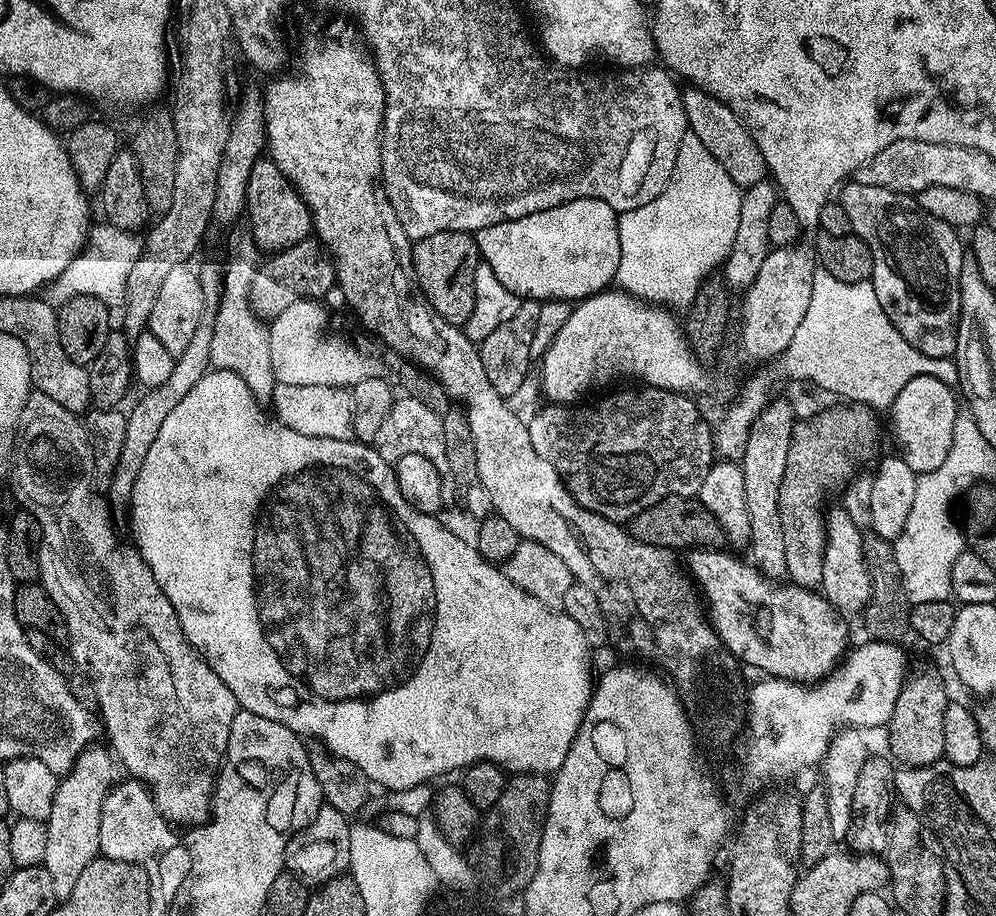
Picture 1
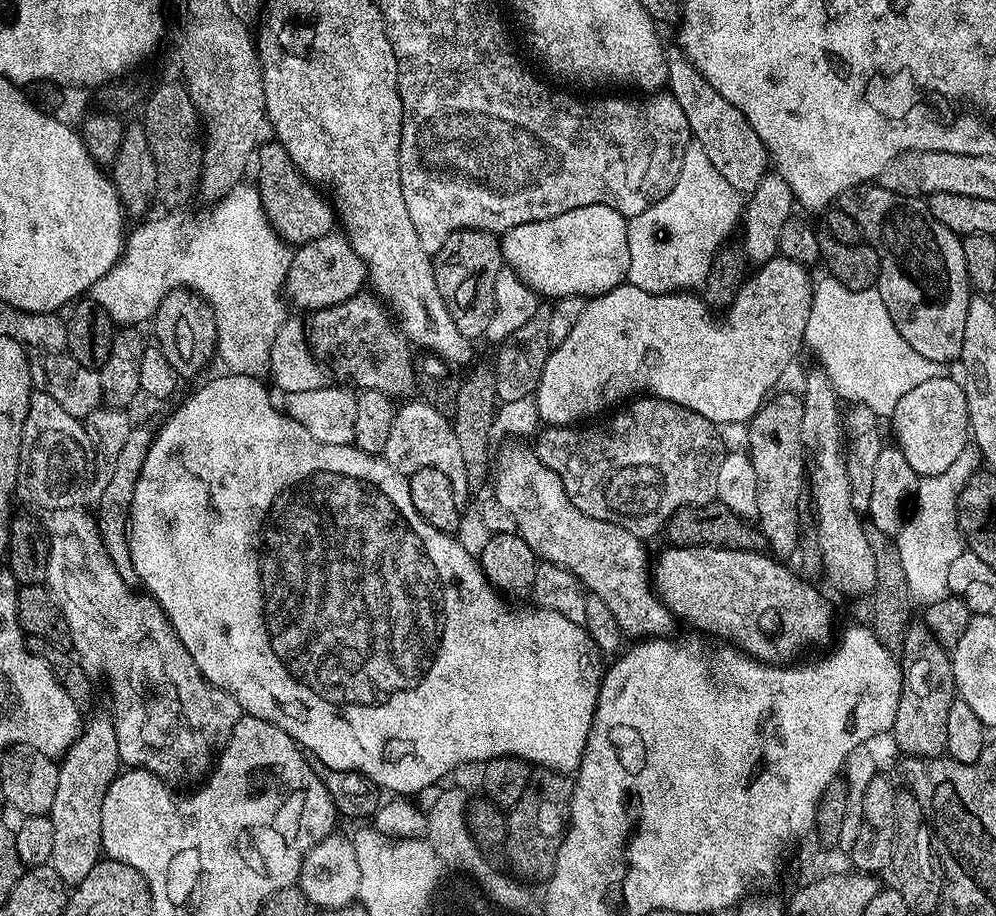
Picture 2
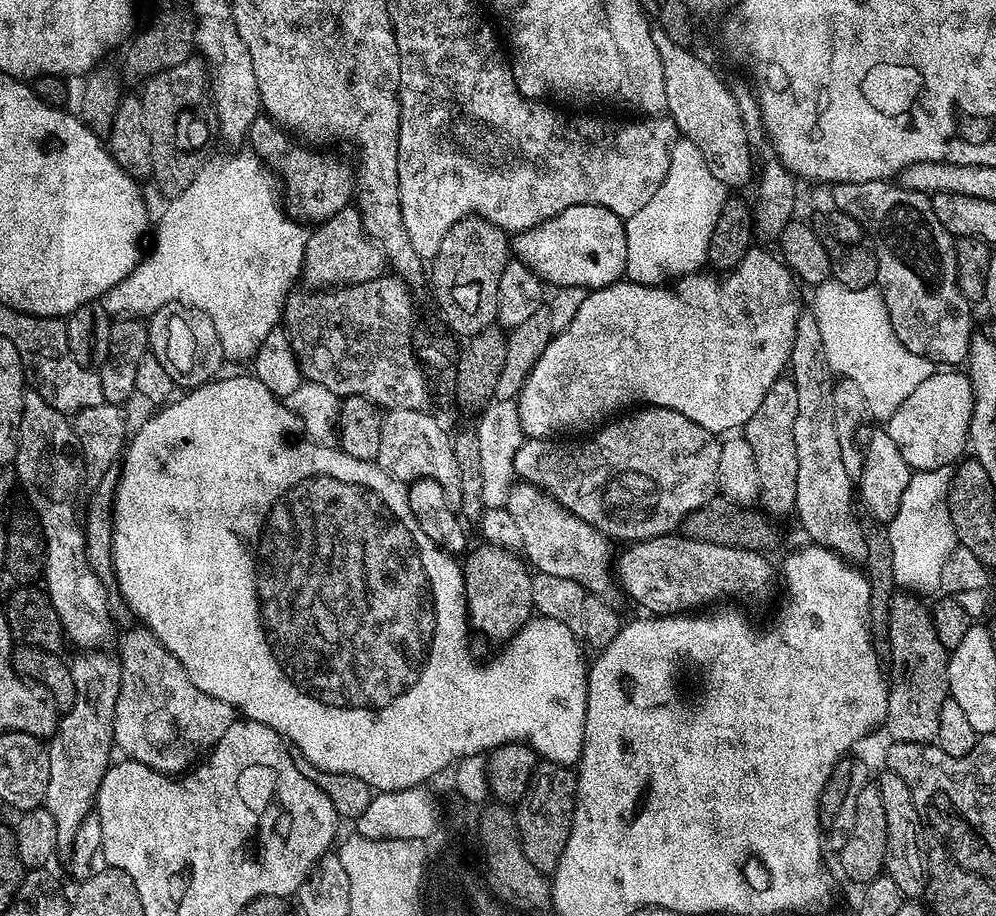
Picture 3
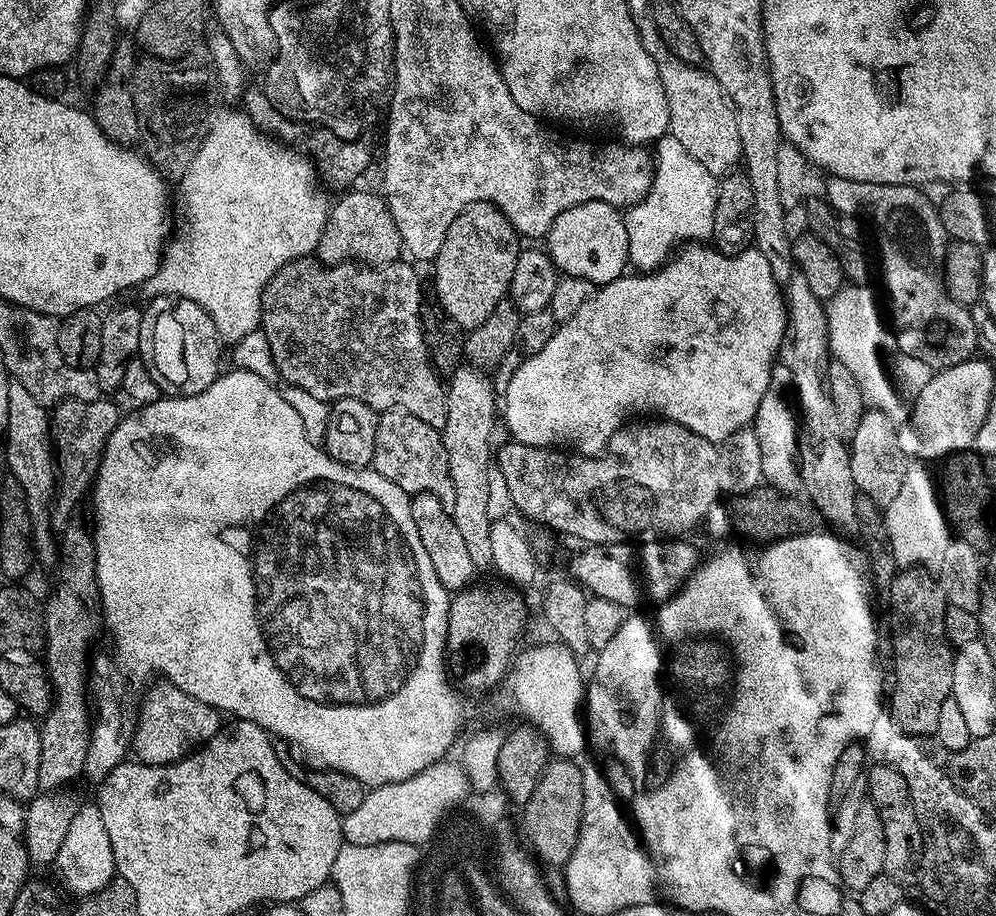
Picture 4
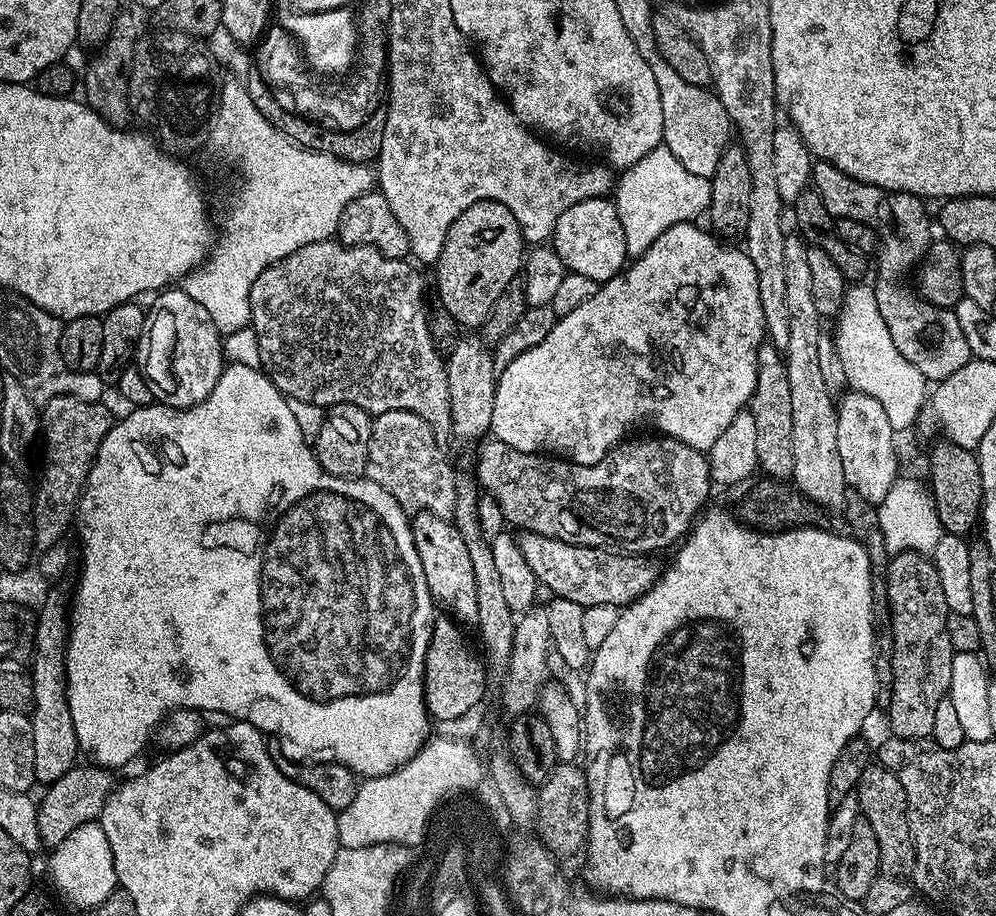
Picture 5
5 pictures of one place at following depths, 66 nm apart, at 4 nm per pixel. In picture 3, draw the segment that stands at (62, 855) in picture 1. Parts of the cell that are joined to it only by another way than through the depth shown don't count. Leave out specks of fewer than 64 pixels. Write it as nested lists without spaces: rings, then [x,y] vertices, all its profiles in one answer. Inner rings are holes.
[[[104,650],[81,651],[81,656],[71,661],[72,709],[59,717],[56,731],[47,745],[50,778],[43,807],[56,823],[56,847],[60,850],[71,849],[79,824],[93,811],[100,783],[110,767],[108,759],[114,753],[112,721],[116,696],[120,693],[120,677],[117,661],[100,651]]]

